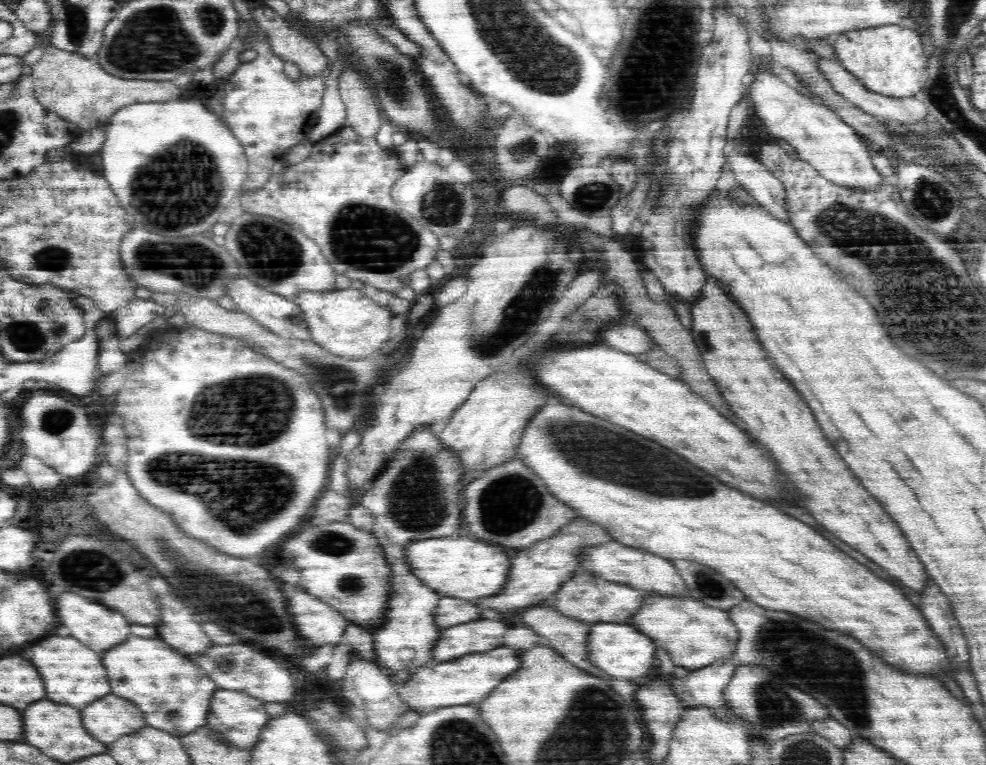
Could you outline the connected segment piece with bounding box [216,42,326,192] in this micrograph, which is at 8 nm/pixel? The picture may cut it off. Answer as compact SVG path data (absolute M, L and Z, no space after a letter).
M262 42L256 52L253 61L240 62L232 74L216 80L216 84L224 90L223 122L242 143L248 160L247 180L242 192L264 185L269 180L274 160L283 158L288 147L308 139L308 132L316 120L316 110L322 106L326 92L326 77L322 74L312 78L301 74L297 79L290 79L284 72L283 60L272 54L268 42Z

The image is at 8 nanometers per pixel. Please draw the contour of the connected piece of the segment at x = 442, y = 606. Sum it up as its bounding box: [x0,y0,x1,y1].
[435,598,482,628]

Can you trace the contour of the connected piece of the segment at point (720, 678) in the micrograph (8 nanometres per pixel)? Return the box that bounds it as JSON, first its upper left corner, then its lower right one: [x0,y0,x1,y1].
[682,662,738,715]

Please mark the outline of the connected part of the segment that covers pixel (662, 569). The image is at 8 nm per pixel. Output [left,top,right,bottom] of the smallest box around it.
[584,540,688,596]

